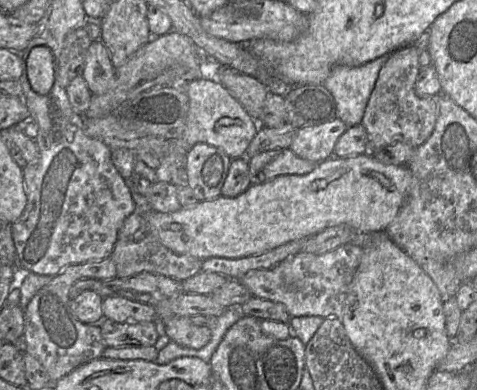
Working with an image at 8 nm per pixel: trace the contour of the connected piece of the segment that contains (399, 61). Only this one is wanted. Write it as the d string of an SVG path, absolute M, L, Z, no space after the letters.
M413 45L402 47L389 54L381 68L361 122L368 135L369 151L396 142L417 148L431 136L438 118L438 101L437 97L421 98L416 94L415 84L421 68L419 55L420 51Z

